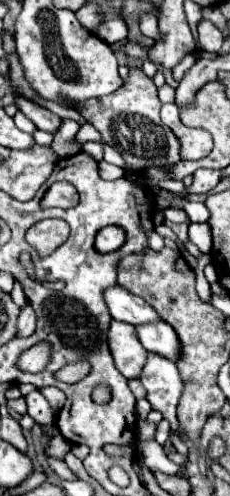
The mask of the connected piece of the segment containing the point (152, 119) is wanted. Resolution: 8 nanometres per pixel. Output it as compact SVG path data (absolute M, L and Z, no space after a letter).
M130 71L128 81L108 95L106 99L88 99L82 105L76 105L76 111L82 113L86 121L90 121L96 129L100 129L104 141L122 153L130 171L138 171L140 167L156 167L166 163L176 163L180 159L180 143L174 133L162 125L160 121L160 99L154 81L144 75L144 71Z

